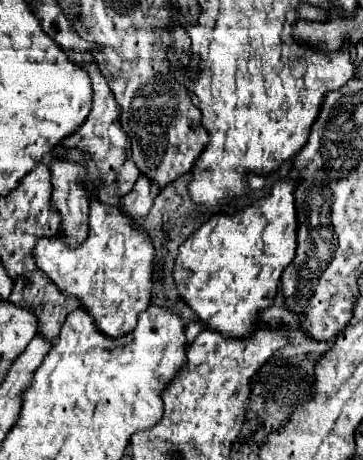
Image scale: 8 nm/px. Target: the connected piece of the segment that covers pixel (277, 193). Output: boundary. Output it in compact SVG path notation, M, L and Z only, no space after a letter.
M296 177L278 179L268 197L232 213L212 215L180 247L174 267L178 293L210 329L226 337L248 337L258 321L258 311L272 305L280 275L296 249L294 185L298 185Z

